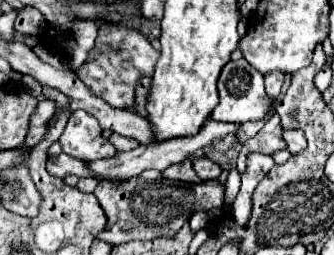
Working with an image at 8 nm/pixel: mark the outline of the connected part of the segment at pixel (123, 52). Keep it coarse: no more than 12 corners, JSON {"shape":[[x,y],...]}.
{"shape":[[97,19],[95,49],[75,75],[117,109],[153,75],[145,35]]}

